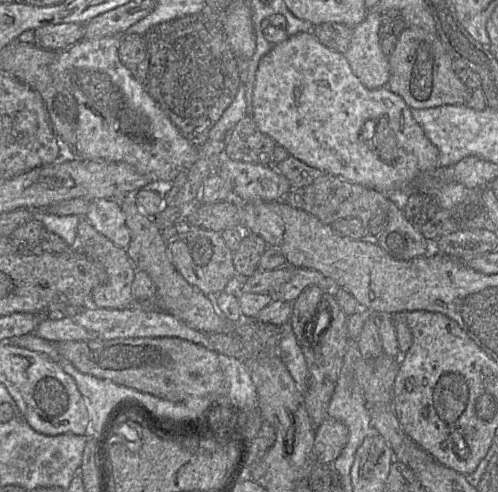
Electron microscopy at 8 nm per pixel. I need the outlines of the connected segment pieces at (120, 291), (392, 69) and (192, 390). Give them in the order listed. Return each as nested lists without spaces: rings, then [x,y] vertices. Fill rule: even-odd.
[[[81,217],[78,224],[77,236],[71,245],[71,249],[100,262],[107,272],[107,281],[95,287],[91,292],[90,305],[92,307],[125,309],[132,306],[134,297],[131,285],[137,269],[129,258],[126,249],[116,246],[112,241],[99,233],[84,217]]]
[[[416,26],[406,27],[388,57],[388,89],[399,95],[409,108],[464,105],[467,86],[455,74],[452,58],[434,33]]]
[[[139,337],[117,338],[105,341],[60,341],[53,343],[57,351],[77,370],[98,378],[149,393],[158,398],[180,402],[185,398],[202,397],[220,392],[223,384],[223,372],[218,353],[200,344],[176,337]]]

